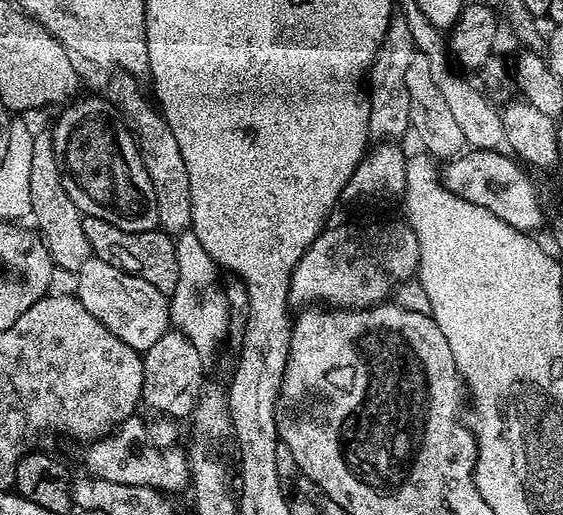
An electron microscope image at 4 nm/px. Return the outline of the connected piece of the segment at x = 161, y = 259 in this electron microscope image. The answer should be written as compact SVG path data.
M84 216L82 230L86 230L86 238L92 247L92 255L102 262L110 262L110 266L118 266L123 272L134 274L159 292L172 294L182 284L182 268L180 272L180 256L176 253L176 244L171 235L163 230L155 232L131 232L122 230L110 222L102 222L102 218Z

